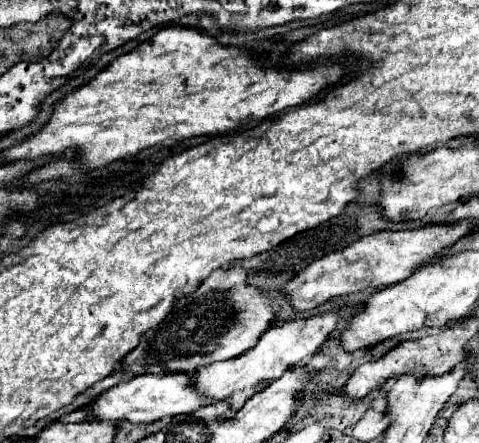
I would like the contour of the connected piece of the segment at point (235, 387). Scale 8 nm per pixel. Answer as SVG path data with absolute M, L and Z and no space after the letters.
M329 311L329 313L321 313L321 315L311 315L307 319L275 323L259 339L259 343L253 349L249 349L247 353L243 353L239 357L205 365L191 379L201 387L201 391L205 391L213 399L213 403L221 401L221 399L231 399L231 411L225 415L225 417L229 417L229 415L233 415L233 411L237 411L237 407L243 407L245 399L249 399L253 393L257 393L257 387L263 387L267 381L281 377L285 369L297 365L299 361L309 359L327 341L329 333L335 331L337 321L339 321L339 313Z

